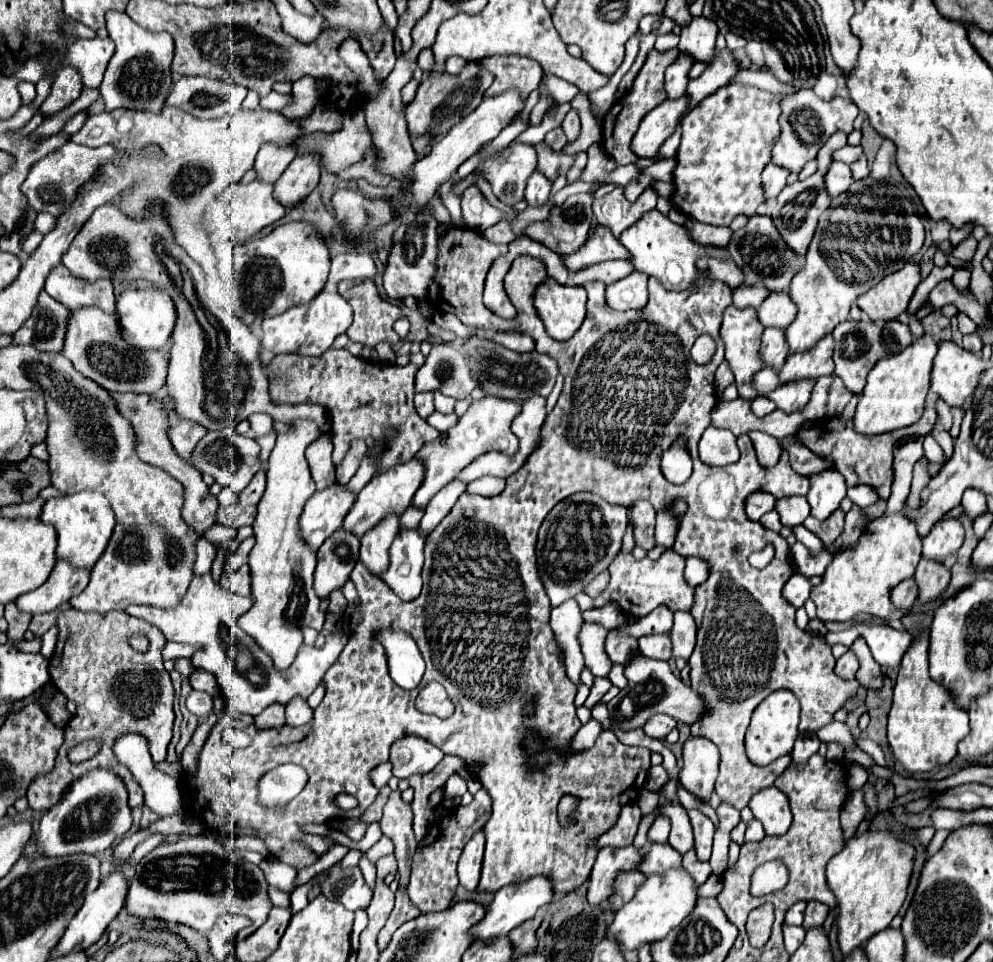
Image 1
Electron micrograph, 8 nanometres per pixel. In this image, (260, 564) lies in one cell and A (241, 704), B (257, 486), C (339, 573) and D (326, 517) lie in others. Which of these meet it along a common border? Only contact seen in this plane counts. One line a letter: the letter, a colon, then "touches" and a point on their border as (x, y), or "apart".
A: touches (259, 645)
B: touches (262, 495)
C: touches (313, 578)
D: touches (297, 524)

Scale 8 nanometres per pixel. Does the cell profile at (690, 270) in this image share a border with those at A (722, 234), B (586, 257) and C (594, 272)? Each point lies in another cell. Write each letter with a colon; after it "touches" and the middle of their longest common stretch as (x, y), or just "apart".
A: touches (698, 241)
B: touches (625, 246)
C: touches (632, 263)

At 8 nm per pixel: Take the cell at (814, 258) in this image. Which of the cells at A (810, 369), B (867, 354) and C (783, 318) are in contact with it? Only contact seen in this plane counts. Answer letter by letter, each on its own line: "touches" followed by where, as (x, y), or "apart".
A: touches (811, 347)
B: touches (838, 325)
C: touches (796, 310)

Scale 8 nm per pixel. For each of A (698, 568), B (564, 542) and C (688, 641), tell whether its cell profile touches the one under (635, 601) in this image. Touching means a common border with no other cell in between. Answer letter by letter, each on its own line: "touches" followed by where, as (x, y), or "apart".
A: touches (684, 576)
B: touches (613, 559)
C: touches (682, 609)

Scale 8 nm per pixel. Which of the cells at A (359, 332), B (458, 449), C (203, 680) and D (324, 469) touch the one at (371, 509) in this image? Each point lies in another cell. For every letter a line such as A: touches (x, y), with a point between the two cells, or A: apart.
A: apart
B: touches (421, 479)
C: apart
D: apart

